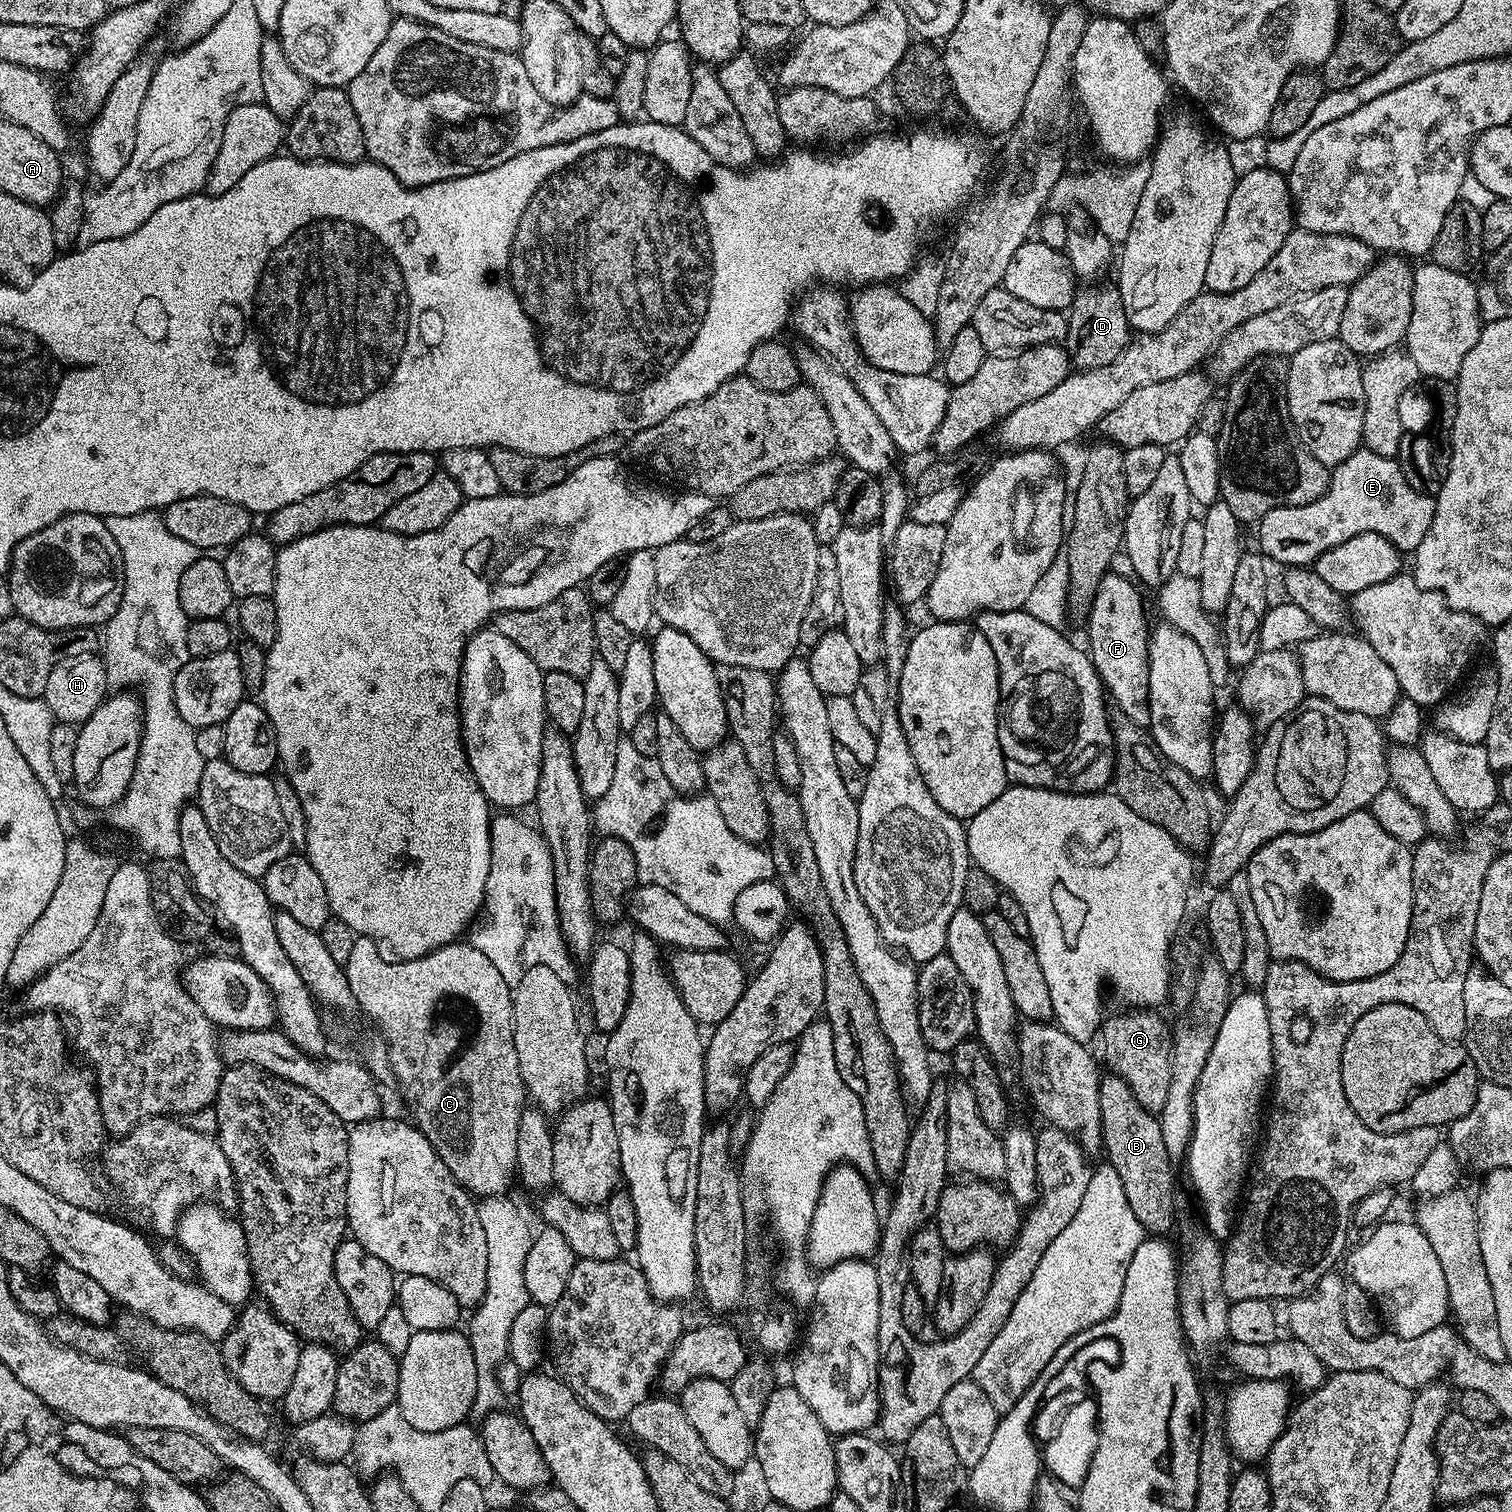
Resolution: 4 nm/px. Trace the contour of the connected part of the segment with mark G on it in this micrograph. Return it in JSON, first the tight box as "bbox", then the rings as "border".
{"bbox":[1098,1010,1173,1114],"border":[[[1124,1010],[1117,1016],[1112,1016],[1103,1021],[1098,1029],[1098,1040],[1104,1043],[1104,1060],[1109,1064],[1111,1071],[1120,1076],[1130,1086],[1134,1098],[1145,1110],[1153,1114],[1166,1106],[1166,1100],[1170,1098],[1170,1082],[1172,1081],[1172,1037],[1173,1029],[1168,1029],[1168,1024],[1159,1016],[1156,1010]]]}

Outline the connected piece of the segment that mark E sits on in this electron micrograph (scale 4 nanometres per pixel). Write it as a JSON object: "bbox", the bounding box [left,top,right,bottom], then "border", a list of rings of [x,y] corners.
{"bbox":[1258,446,1436,566],"border":[[[1363,446],[1356,449],[1339,466],[1331,469],[1332,481],[1326,494],[1306,506],[1270,510],[1258,522],[1259,551],[1280,552],[1288,566],[1308,566],[1328,548],[1363,532],[1378,532],[1401,553],[1415,553],[1434,522],[1436,501],[1427,492],[1414,490],[1402,474],[1399,459],[1374,454]]]}

